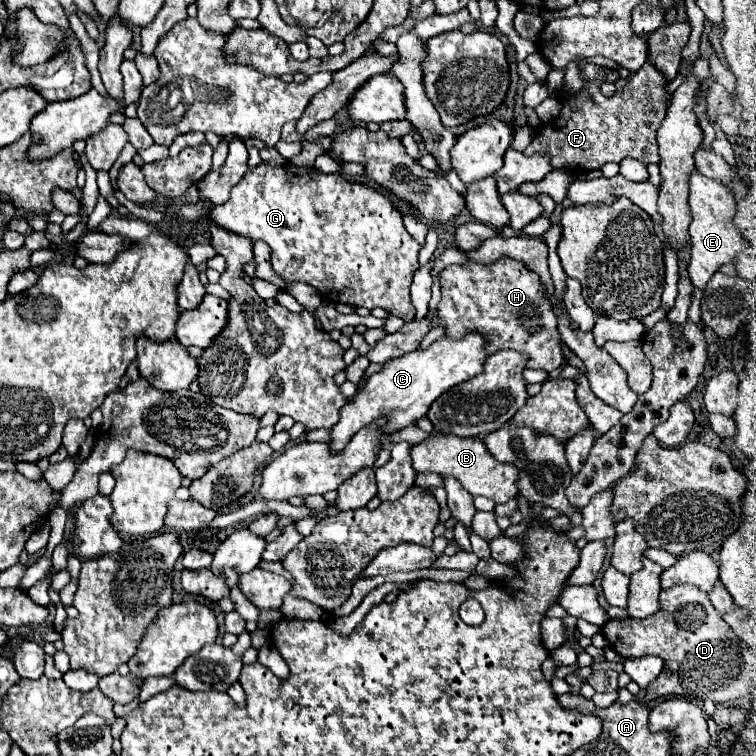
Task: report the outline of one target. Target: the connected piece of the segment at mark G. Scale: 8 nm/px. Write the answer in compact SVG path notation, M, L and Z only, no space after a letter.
M260 164L252 170L248 170L244 174L244 178L232 188L230 192L230 200L226 204L220 204L212 210L210 220L216 220L216 224L220 224L222 228L228 228L240 236L246 236L250 240L264 240L270 248L272 248L272 268L278 276L282 276L286 282L304 282L310 284L312 288L316 288L316 292L330 300L330 302L340 302L340 304L350 304L350 306L366 306L368 310L374 308L384 308L388 314L402 318L404 322L414 320L416 316L416 308L412 306L410 300L410 284L412 284L412 276L418 270L418 252L420 252L420 244L406 232L404 222L402 222L402 214L392 206L390 198L386 198L384 194L380 194L378 190L360 184L360 182L350 182L346 180L342 174L324 174L316 168L308 168L308 166L294 166L294 164L286 164L286 166L268 166L268 164Z

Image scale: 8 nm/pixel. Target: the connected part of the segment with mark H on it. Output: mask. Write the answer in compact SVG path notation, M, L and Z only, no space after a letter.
M504 256L492 264L468 262L464 266L448 266L440 274L440 284L442 300L438 304L438 318L446 326L446 336L462 338L478 330L488 338L486 350L490 354L498 350L528 352L528 368L542 368L546 372L556 370L564 362L552 302L546 298L540 278L528 272L522 262Z

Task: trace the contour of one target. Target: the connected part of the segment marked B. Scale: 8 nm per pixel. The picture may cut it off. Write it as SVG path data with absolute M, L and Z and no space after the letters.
M442 432L430 434L426 440L412 446L410 456L416 472L436 472L440 476L454 476L472 496L486 496L492 498L496 504L508 502L510 498L518 496L516 466L508 462L498 462L480 438L458 438Z

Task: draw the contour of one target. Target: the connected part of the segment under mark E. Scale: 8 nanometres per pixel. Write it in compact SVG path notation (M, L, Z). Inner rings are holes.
M698 170L690 176L690 208L692 208L692 222L690 222L690 238L692 238L692 258L688 264L690 280L696 288L706 290L708 280L720 270L722 264L734 262L734 258L746 250L748 242L742 232L734 226L734 214L736 214L736 202L732 200L732 192L724 188L718 180L708 180L706 176L700 176Z

